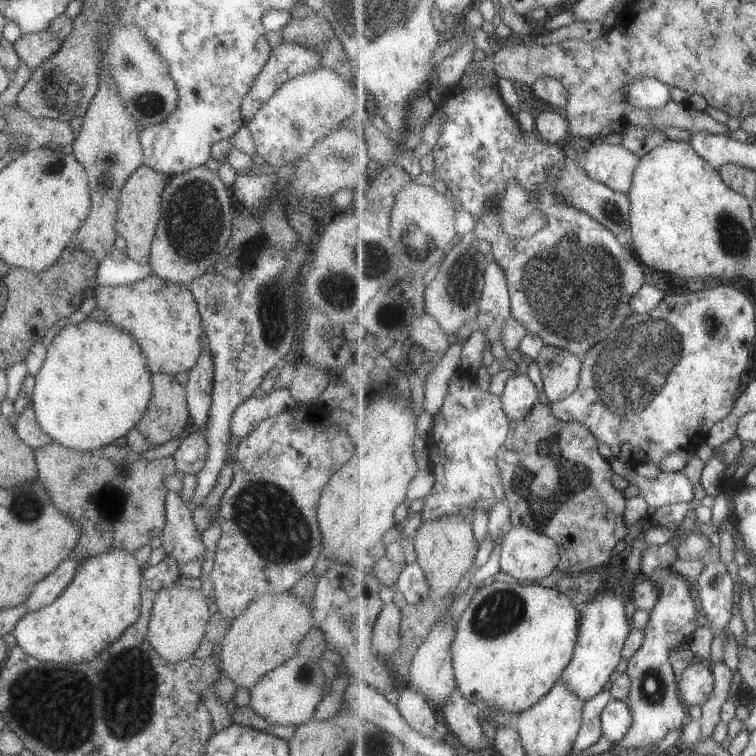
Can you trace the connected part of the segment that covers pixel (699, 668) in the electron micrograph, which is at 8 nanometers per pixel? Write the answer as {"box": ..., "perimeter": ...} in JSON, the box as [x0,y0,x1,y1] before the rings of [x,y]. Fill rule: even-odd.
{"box":[679,660,716,707],"perimeter":[[[694,660],[679,680],[680,694],[690,706],[702,707],[716,691],[714,671],[709,660]]]}

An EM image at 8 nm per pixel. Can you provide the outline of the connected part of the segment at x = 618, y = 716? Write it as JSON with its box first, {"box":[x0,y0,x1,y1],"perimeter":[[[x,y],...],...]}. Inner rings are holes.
{"box":[602,699,634,742],"perimeter":[[[612,699],[602,714],[603,734],[609,742],[617,742],[625,736],[634,724],[634,716],[625,700]]]}

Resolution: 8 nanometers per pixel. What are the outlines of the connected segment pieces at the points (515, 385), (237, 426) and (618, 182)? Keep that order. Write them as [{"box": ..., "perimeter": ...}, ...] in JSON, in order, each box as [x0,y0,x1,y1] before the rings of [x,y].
[{"box":[500,373,542,423],"perimeter":[[[512,373],[505,382],[500,397],[510,423],[523,423],[535,403],[542,398],[542,394],[537,390],[537,386],[531,382],[529,376]]]},{"box":[228,387,294,439],"perimeter":[[[277,387],[261,397],[251,394],[243,399],[231,413],[228,422],[230,436],[239,439],[247,436],[258,422],[293,406],[294,401],[287,388]]]},{"box":[581,142,640,195],"perimeter":[[[597,142],[582,155],[584,164],[581,174],[586,181],[606,184],[614,191],[627,195],[633,186],[634,172],[640,160],[623,144]]]}]

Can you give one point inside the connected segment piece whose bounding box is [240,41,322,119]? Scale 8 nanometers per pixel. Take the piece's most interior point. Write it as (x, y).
(286, 60)

